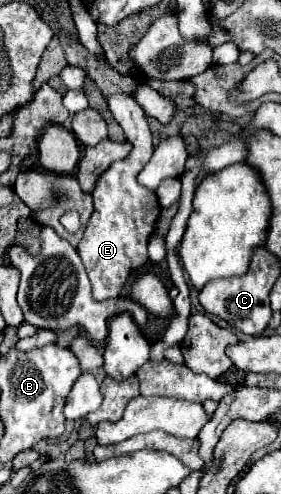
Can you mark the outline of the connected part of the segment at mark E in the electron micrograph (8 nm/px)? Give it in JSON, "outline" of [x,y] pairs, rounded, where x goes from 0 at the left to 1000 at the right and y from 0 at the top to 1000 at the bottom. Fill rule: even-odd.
{"outline":[[[402,188],[381,196],[388,225],[409,245],[438,257],[445,277],[473,289],[473,306],[452,322],[402,330],[352,362],[338,387],[324,391],[338,403],[338,431],[310,451],[302,476],[274,500],[288,528],[310,545],[310,561],[331,581],[331,605],[374,609],[402,605],[431,593],[438,573],[452,569],[473,545],[495,545],[523,528],[523,488],[552,464],[559,435],[573,427],[552,391],[523,387],[488,370],[488,350],[516,338],[516,330],[544,314],[537,265],[502,217],[445,188]]]}

